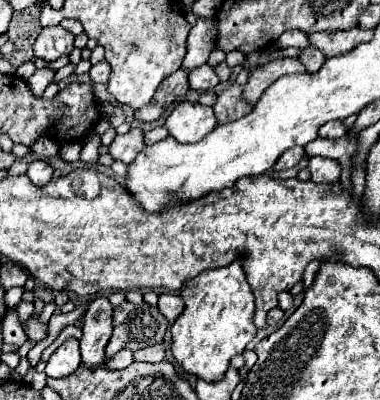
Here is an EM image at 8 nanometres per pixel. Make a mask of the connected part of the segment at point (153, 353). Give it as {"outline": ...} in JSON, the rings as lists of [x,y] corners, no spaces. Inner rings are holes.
{"outline":[[[163,344],[141,348],[141,350],[137,350],[133,354],[133,358],[135,358],[135,362],[151,362],[151,364],[155,364],[155,362],[161,362],[165,358],[165,348],[163,348]]]}

